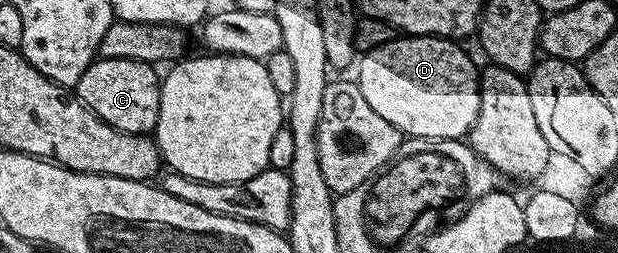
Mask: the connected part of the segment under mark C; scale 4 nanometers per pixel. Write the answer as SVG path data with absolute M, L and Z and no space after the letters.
M99 57L81 73L73 91L98 119L113 125L113 129L130 135L147 135L154 132L159 116L161 75L155 71L158 70L149 63Z

